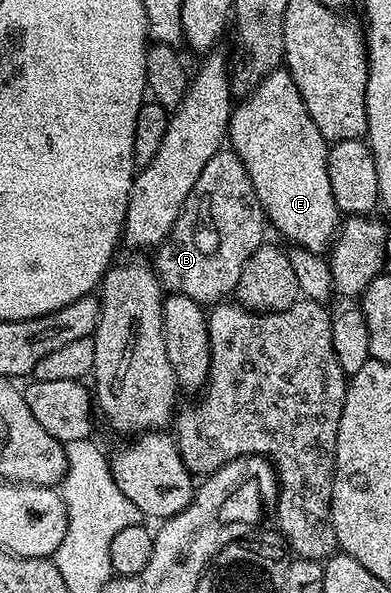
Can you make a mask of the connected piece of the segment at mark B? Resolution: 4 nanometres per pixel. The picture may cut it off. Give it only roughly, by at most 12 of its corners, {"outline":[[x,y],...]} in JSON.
{"outline":[[231,148],[210,156],[155,251],[169,291],[235,291],[265,241]]}

